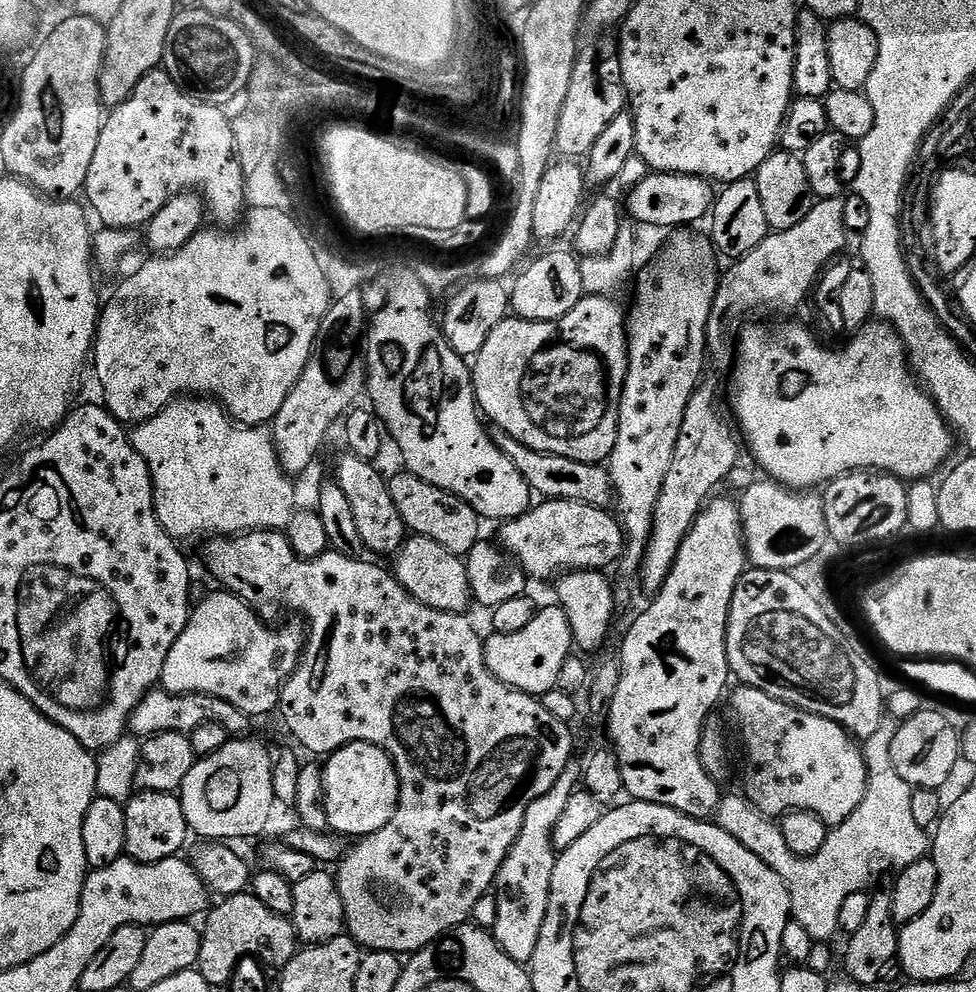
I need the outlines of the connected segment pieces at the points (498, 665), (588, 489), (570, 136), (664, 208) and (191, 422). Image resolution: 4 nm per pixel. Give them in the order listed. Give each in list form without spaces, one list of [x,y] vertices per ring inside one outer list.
[[[559,606],[541,607],[530,626],[518,630],[518,634],[492,634],[489,637],[484,640],[486,666],[507,688],[517,688],[537,698],[556,687],[558,674],[562,674],[562,662],[574,652],[570,622]]]
[[[505,439],[502,449],[516,464],[516,468],[524,475],[528,487],[537,497],[550,500],[577,500],[586,502],[595,508],[611,509],[614,504],[612,479],[608,476],[607,467],[599,464],[583,464],[561,456],[547,456],[544,452],[535,452],[523,448],[516,440]]]
[[[604,34],[579,49],[572,82],[558,120],[555,136],[557,153],[566,155],[563,157],[570,160],[587,157],[607,123],[625,111],[626,107],[627,92],[621,82],[619,43],[615,37],[610,38],[608,34]]]
[[[673,172],[649,174],[630,188],[626,212],[633,216],[631,219],[637,225],[649,224],[652,228],[684,230],[689,226],[696,226],[692,224],[698,223],[703,216],[705,219],[711,213],[714,203],[711,186],[713,187],[703,176],[683,176]]]
[[[177,398],[154,418],[131,429],[133,446],[150,466],[156,491],[158,522],[177,541],[191,536],[219,538],[239,536],[245,532],[271,532],[287,529],[298,510],[296,488],[284,471],[276,453],[272,433],[264,426],[236,423],[221,405],[211,398]]]

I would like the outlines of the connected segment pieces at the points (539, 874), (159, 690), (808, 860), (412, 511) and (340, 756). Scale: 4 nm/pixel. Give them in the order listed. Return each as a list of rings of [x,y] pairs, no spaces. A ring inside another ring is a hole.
[[[575,763],[568,764],[566,770],[554,782],[554,786],[542,798],[534,798],[526,810],[526,818],[522,818],[522,830],[502,862],[496,875],[494,896],[496,892],[496,917],[492,920],[490,931],[496,939],[497,946],[504,951],[516,964],[531,965],[534,950],[538,950],[538,934],[542,934],[542,922],[546,922],[546,906],[550,906],[550,878],[554,878],[554,866],[558,855],[552,847],[552,831],[558,826],[558,818],[562,818],[562,810],[570,802],[570,798],[578,791],[582,784],[582,772]]]
[[[157,686],[151,692],[147,692],[138,702],[138,706],[132,711],[130,721],[131,735],[137,738],[157,736],[163,732],[192,733],[198,726],[204,724],[220,725],[227,730],[230,736],[240,738],[249,735],[254,724],[253,717],[238,710],[224,699],[210,696],[204,693],[179,693],[165,692],[163,687]]]
[[[877,734],[871,737],[872,753],[869,751],[866,756],[868,765],[868,785],[864,790],[858,807],[846,817],[841,824],[835,825],[829,831],[828,837],[824,844],[812,856],[795,856],[786,846],[786,838],[782,838],[782,830],[779,823],[773,817],[762,814],[752,805],[747,796],[737,794],[737,796],[721,795],[720,805],[716,807],[714,817],[715,823],[719,824],[726,834],[734,834],[750,854],[758,854],[782,882],[786,882],[786,890],[790,890],[792,899],[792,916],[812,935],[813,941],[828,942],[831,941],[832,935],[840,932],[840,923],[838,922],[838,910],[842,910],[842,898],[846,894],[861,891],[863,880],[868,880],[872,876],[872,867],[875,866],[876,860],[880,860],[887,854],[888,848],[904,848],[904,864],[913,864],[916,860],[923,860],[930,852],[930,836],[925,828],[918,826],[914,822],[914,814],[910,811],[910,798],[913,789],[902,778],[898,778],[898,770],[894,770],[892,759],[888,753],[889,737],[884,734]]]
[[[400,470],[396,477],[391,477],[388,480],[388,489],[409,533],[430,538],[438,542],[438,546],[442,546],[450,555],[461,558],[467,557],[469,550],[475,544],[481,543],[482,517],[454,494],[438,490],[438,486],[430,486],[430,482],[422,482],[422,478],[407,470]]]
[[[366,742],[345,744],[344,747],[327,757],[323,769],[324,809],[328,815],[329,829],[333,833],[345,838],[369,836],[382,830],[382,826],[386,826],[386,822],[394,818],[394,810],[400,801],[400,779],[396,773],[396,763],[386,754],[386,750]]]

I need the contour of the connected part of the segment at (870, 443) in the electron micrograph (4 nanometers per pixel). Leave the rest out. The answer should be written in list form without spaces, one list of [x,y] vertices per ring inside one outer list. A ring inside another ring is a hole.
[[[869,322],[849,340],[852,341],[845,348],[823,348],[816,341],[815,334],[800,324],[784,324],[781,328],[772,329],[756,324],[741,334],[740,357],[736,360],[736,373],[732,376],[733,400],[730,412],[738,425],[739,435],[747,451],[748,448],[752,451],[753,458],[760,463],[760,468],[764,471],[761,473],[767,479],[793,490],[816,490],[821,486],[827,486],[840,476],[845,476],[848,472],[871,470],[889,472],[890,475],[899,476],[905,482],[911,482],[931,477],[933,475],[931,472],[938,471],[943,466],[944,459],[951,454],[954,433],[944,415],[940,413],[939,404],[925,391],[921,381],[914,375],[914,369],[908,358],[908,349],[905,348],[904,340],[896,333],[896,329],[887,322]]]

